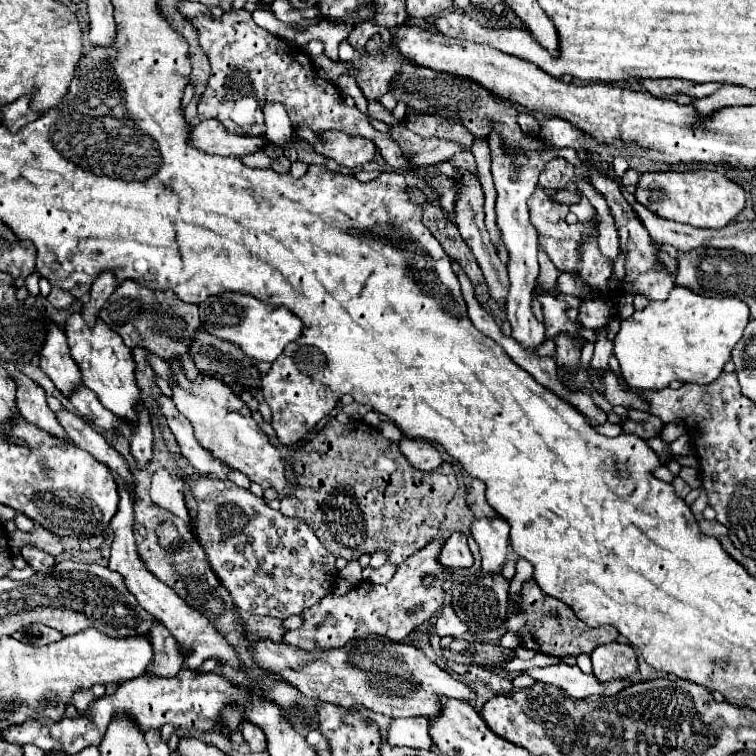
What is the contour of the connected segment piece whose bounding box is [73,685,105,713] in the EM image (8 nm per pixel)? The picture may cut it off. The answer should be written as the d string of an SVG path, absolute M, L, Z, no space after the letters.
M95 685L91 689L79 689L77 693L73 693L73 705L77 707L79 713L85 713L85 709L89 709L89 703L95 701L97 697L105 695L105 687L103 685Z

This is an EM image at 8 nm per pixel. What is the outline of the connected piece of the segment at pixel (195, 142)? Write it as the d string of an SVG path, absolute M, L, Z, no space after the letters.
M207 119L191 125L189 145L213 155L247 155L265 147L265 137L243 137L229 133L219 121Z

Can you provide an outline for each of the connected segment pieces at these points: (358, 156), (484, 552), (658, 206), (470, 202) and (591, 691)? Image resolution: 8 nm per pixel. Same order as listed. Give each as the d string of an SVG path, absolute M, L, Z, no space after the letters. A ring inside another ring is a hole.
M331 131L321 135L321 143L315 147L317 153L335 159L339 165L355 169L377 155L377 145L365 137L351 137L341 131Z
M477 519L471 535L481 549L481 573L501 573L509 551L509 523L497 519Z
M719 169L643 173L635 189L635 199L663 219L687 223L693 227L711 227L711 229L725 227L745 207L743 187L727 179Z
M461 171L463 179L461 179L461 195L457 199L457 207L455 207L455 223L459 227L459 233L461 237L465 239L465 243L471 247L479 267L483 269L485 273L485 281L489 285L489 291L491 291L491 297L497 299L499 303L505 303L505 297L507 297L507 291L509 291L509 279L507 279L507 267L501 263L501 259L497 257L497 249L491 245L489 241L489 233L485 229L485 211L483 211L483 203L485 203L485 193L483 193L483 187L479 183L479 179L475 179L471 173L467 171Z
M557 663L557 665L549 665L549 667L533 667L533 669L527 669L523 673L531 675L535 681L555 685L555 687L563 689L565 693L569 693L571 697L615 695L623 687L629 685L627 681L607 681L607 683L601 683L601 681L595 679L593 673L587 675L577 665L569 667L565 663Z

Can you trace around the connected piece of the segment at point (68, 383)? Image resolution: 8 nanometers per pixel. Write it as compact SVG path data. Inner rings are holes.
M49 321L49 337L45 337L39 353L39 367L63 395L69 395L81 383L81 373L69 353L67 337L53 321Z

